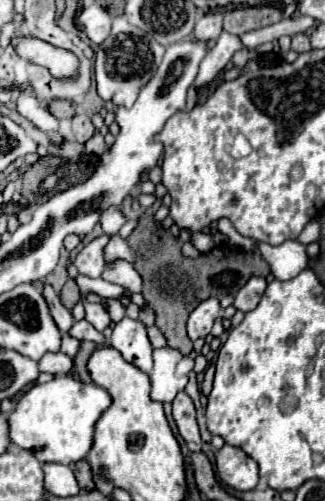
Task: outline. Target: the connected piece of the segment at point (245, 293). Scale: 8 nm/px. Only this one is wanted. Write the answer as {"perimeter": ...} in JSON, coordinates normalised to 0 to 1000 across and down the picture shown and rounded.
{"perimeter":[[[775,553],[738,581],[732,581],[732,589],[726,589],[726,597],[720,597],[720,613],[726,617],[738,617],[738,621],[769,621],[769,617],[782,617],[788,609],[794,609],[794,601],[800,601],[800,593],[806,593],[806,585],[818,581],[818,557],[806,557],[806,553]]]}

